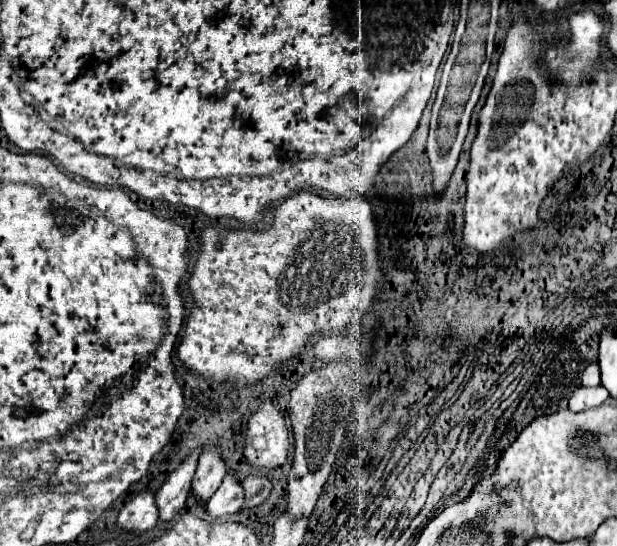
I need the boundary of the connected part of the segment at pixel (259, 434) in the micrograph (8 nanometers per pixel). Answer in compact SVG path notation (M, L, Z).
M267 399L251 415L247 427L247 463L261 469L275 469L285 463L289 453L289 431L283 411Z

